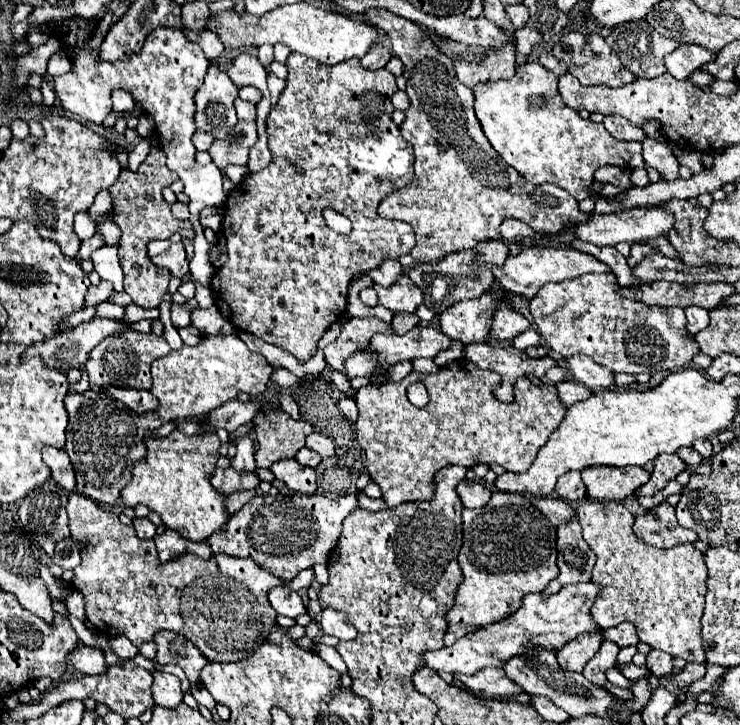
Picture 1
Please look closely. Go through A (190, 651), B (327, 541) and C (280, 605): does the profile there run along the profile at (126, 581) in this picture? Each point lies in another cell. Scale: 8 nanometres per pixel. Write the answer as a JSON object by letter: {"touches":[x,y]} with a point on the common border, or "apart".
{"A":{"touches":[186,639]},"B":{"touches":[262,567]},"C":{"touches":[273,587]}}

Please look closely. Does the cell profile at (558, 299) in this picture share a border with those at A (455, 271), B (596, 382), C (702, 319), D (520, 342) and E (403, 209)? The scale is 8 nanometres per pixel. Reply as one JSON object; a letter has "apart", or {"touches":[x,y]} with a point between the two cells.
{"A":"apart","B":{"touches":[593,360]},"C":{"touches":[685,324]},"D":{"touches":[539,336]},"E":"apart"}

